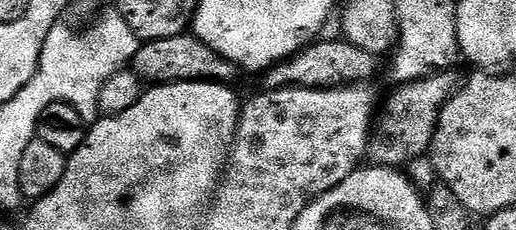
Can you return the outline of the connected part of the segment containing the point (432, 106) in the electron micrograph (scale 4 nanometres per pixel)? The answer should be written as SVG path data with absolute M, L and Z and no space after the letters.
M447 70L410 84L397 85L390 97L383 99L380 111L372 124L372 135L368 141L368 156L379 168L401 169L413 159L427 155L438 129L442 107L460 87L457 71Z

